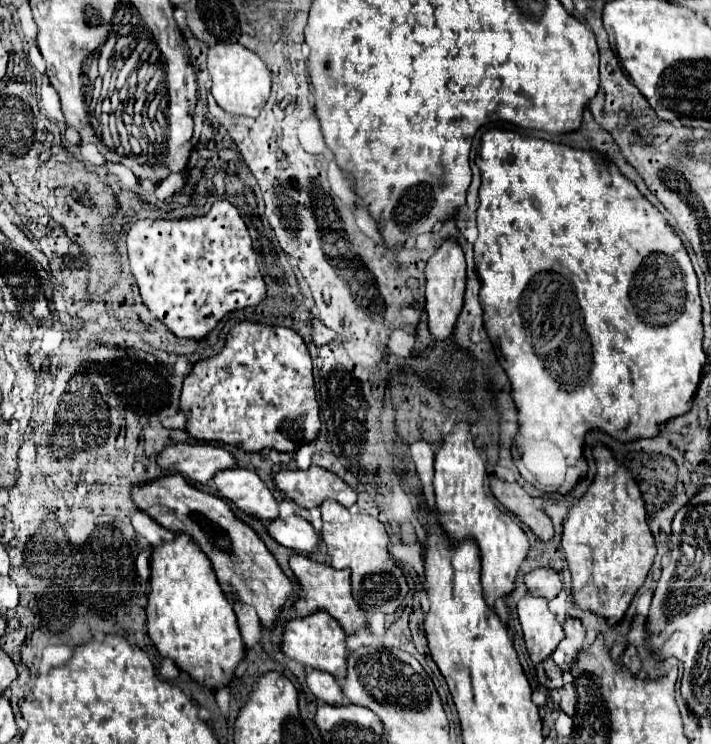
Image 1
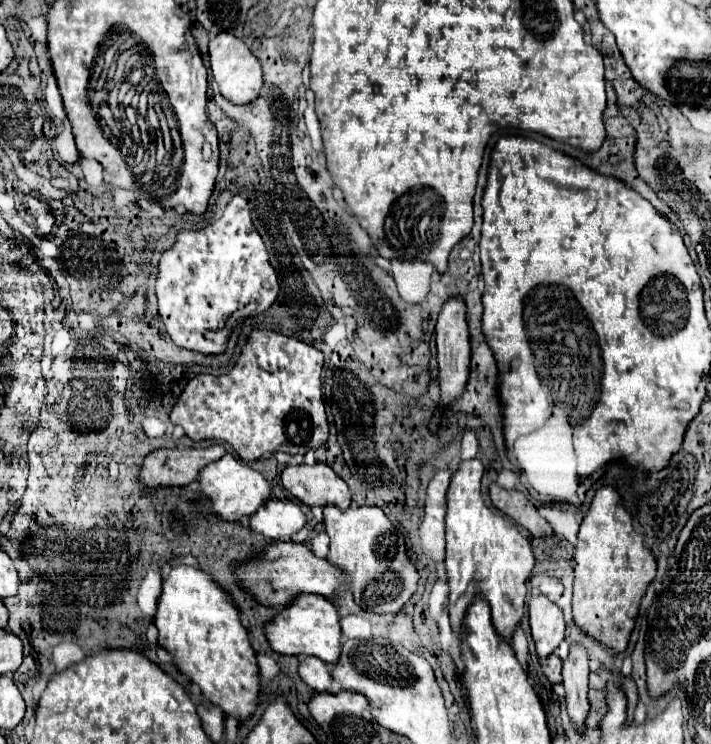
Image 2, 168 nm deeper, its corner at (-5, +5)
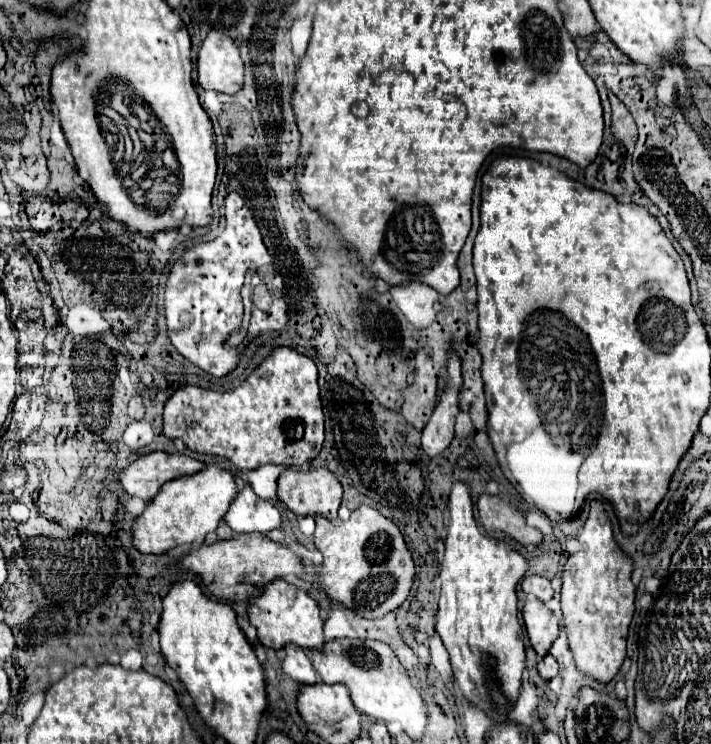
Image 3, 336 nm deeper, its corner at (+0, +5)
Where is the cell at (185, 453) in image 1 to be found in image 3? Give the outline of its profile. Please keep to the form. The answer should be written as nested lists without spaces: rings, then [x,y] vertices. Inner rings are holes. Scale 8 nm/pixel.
[[[149,452],[121,472],[121,484],[129,496],[151,500],[165,482],[199,472],[205,464],[185,454]]]

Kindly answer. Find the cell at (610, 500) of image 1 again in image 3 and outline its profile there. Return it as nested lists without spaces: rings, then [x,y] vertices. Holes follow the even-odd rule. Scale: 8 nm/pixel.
[[[599,500],[591,502],[589,518],[579,534],[579,544],[579,552],[571,554],[565,564],[561,612],[577,668],[605,684],[615,678],[625,660],[625,640],[635,610],[635,584],[631,580],[633,560],[615,542],[611,520]]]

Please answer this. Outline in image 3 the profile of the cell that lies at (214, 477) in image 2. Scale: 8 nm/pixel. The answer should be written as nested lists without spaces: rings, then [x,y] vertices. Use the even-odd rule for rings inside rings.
[[[209,464],[193,476],[181,476],[167,482],[133,524],[135,548],[143,554],[167,554],[177,546],[201,546],[205,536],[217,530],[237,494],[237,476],[219,464]]]

